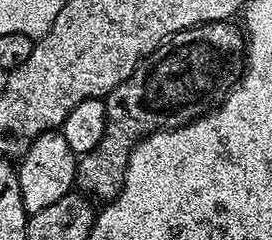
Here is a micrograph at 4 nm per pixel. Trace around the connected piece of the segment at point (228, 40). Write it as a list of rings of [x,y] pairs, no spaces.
[[[210,21],[162,41],[129,79],[107,94],[105,135],[93,151],[78,158],[76,186],[92,198],[100,197],[100,202],[113,200],[123,190],[129,159],[139,142],[151,133],[188,125],[216,109],[231,94],[244,69],[245,37],[231,21]]]

